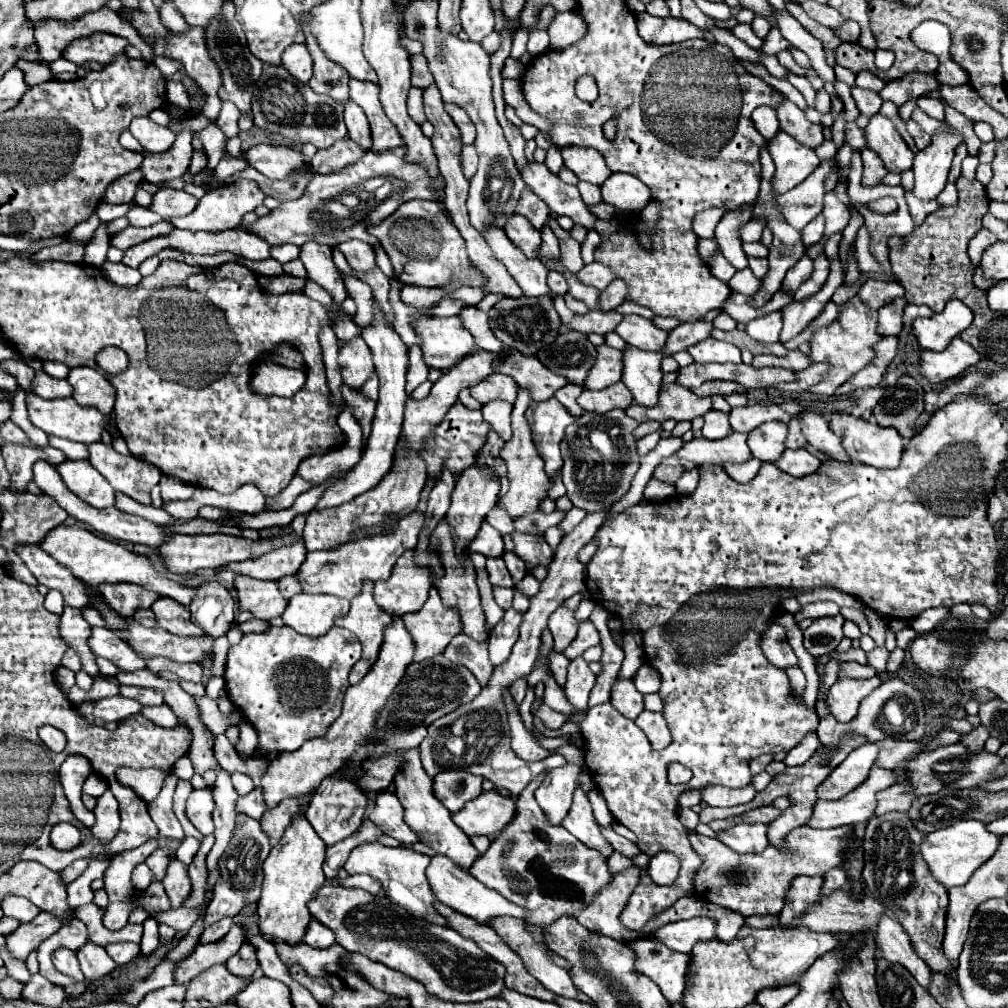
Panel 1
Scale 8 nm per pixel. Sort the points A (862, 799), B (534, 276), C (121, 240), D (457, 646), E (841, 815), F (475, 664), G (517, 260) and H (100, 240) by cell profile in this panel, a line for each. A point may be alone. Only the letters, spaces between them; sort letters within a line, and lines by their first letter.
A E
B G
C
D F
H

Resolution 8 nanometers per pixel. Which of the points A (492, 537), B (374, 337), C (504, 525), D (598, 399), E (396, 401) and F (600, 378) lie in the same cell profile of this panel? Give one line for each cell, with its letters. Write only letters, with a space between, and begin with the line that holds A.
A
B E
C
D
F

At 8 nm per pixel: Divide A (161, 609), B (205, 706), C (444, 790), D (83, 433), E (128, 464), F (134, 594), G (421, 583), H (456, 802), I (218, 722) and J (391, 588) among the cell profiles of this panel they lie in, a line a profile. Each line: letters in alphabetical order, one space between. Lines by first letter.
A
B I
C H
D
E
F
G J

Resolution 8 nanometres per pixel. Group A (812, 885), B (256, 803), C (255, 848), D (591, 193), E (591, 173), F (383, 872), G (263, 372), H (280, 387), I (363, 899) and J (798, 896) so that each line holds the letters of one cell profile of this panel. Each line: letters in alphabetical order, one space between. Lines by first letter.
A J
B
C
D
E
F
G H
I

